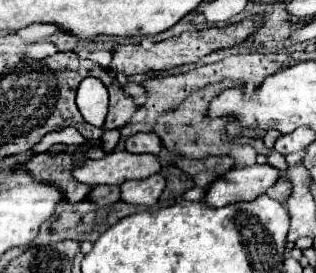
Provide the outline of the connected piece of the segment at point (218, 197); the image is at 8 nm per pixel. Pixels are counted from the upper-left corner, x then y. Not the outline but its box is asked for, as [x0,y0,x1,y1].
[205,164,279,206]

